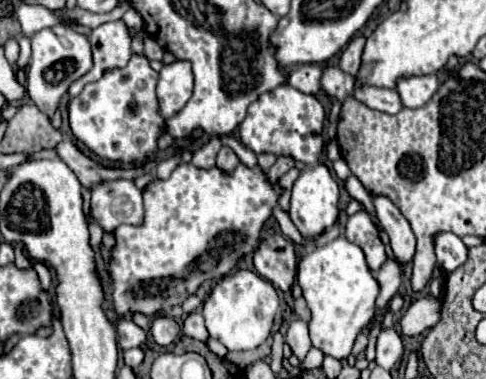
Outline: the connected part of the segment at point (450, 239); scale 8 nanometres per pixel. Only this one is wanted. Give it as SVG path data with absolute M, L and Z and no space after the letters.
M440 233L440 237L436 237L436 259L438 267L450 273L468 261L468 247L460 241L460 237Z

